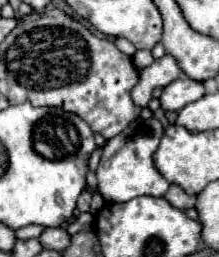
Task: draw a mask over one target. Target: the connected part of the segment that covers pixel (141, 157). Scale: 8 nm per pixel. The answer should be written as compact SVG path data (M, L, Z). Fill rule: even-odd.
M156 118L136 120L128 130L110 138L102 150L102 158L96 170L98 176L98 192L106 202L126 202L138 196L154 196L160 198L170 188L170 182L156 170L152 162L152 154L156 152L160 138L164 134L162 124Z

